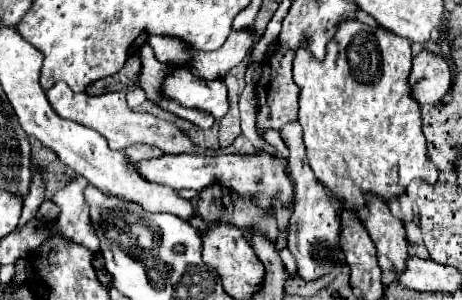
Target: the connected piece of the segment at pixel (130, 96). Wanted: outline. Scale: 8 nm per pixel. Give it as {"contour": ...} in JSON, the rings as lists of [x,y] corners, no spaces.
{"contour":[[[140,86],[130,88],[128,94],[126,94],[126,100],[128,100],[128,106],[130,106],[130,108],[138,108],[138,106],[146,100],[146,92],[144,92]]]}

